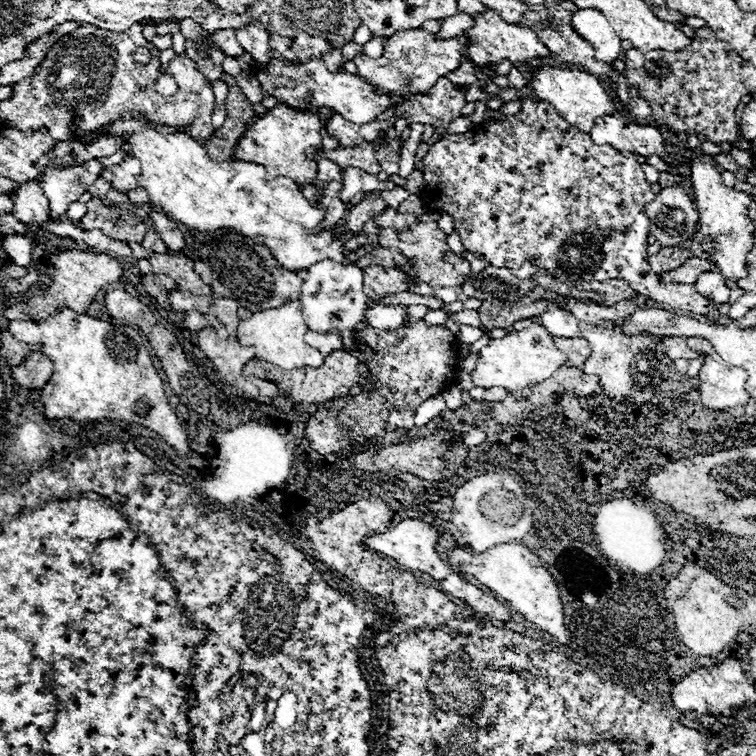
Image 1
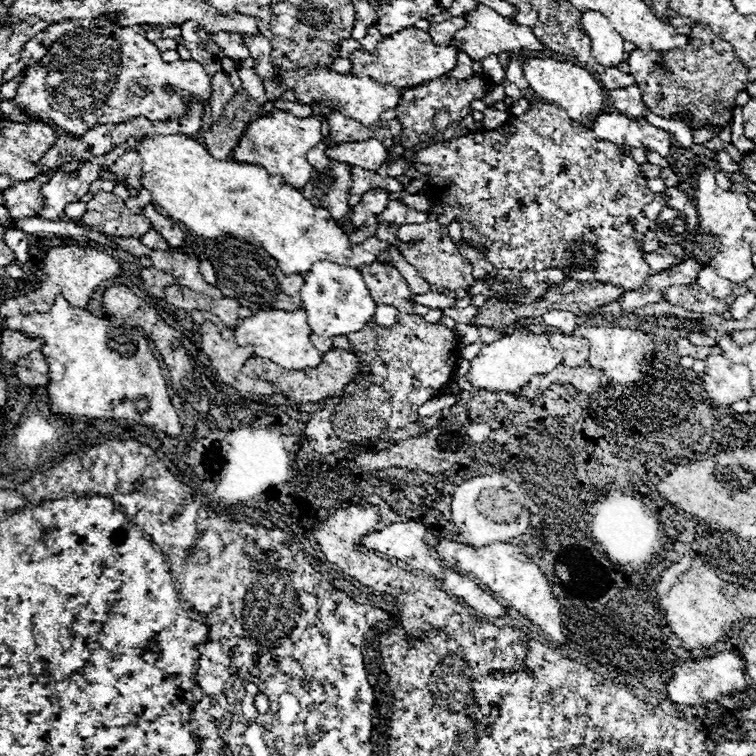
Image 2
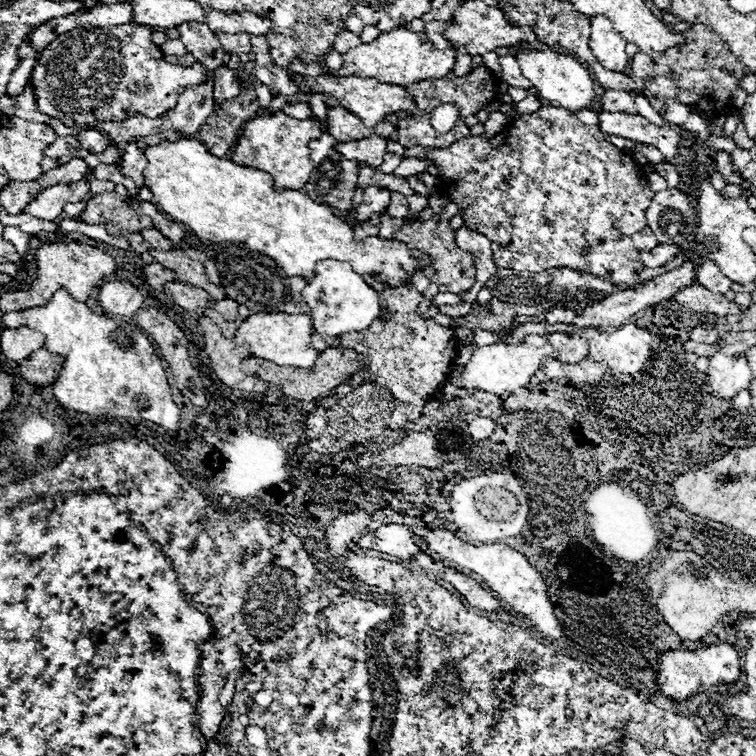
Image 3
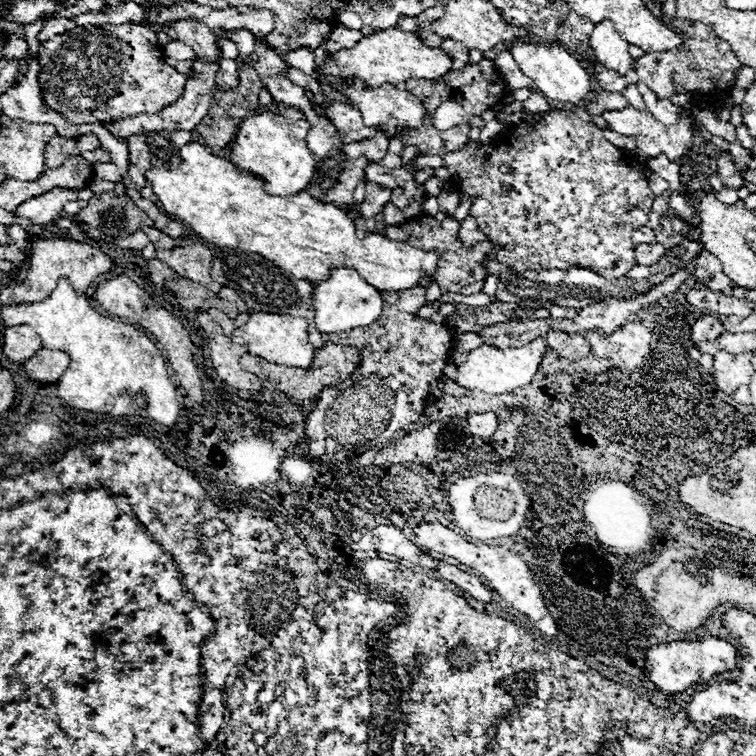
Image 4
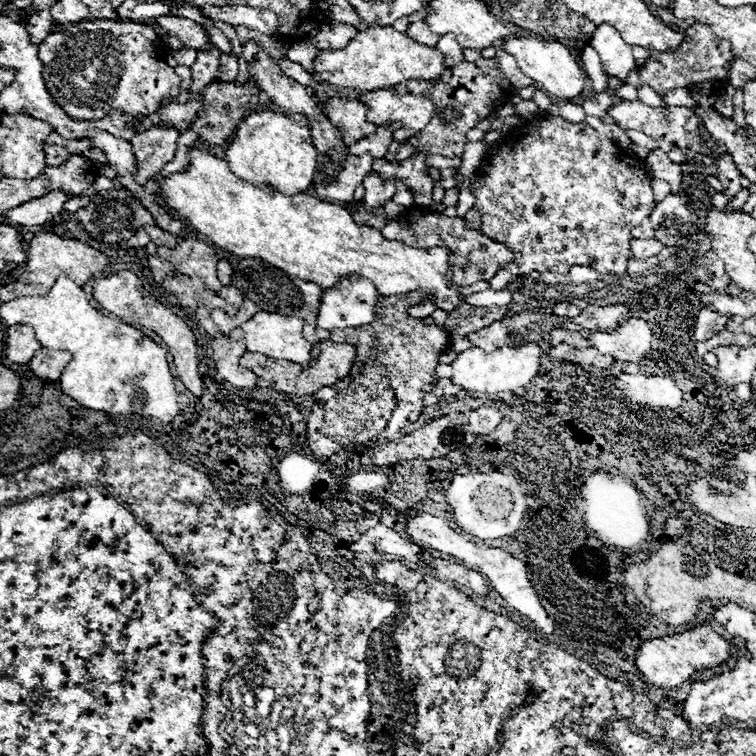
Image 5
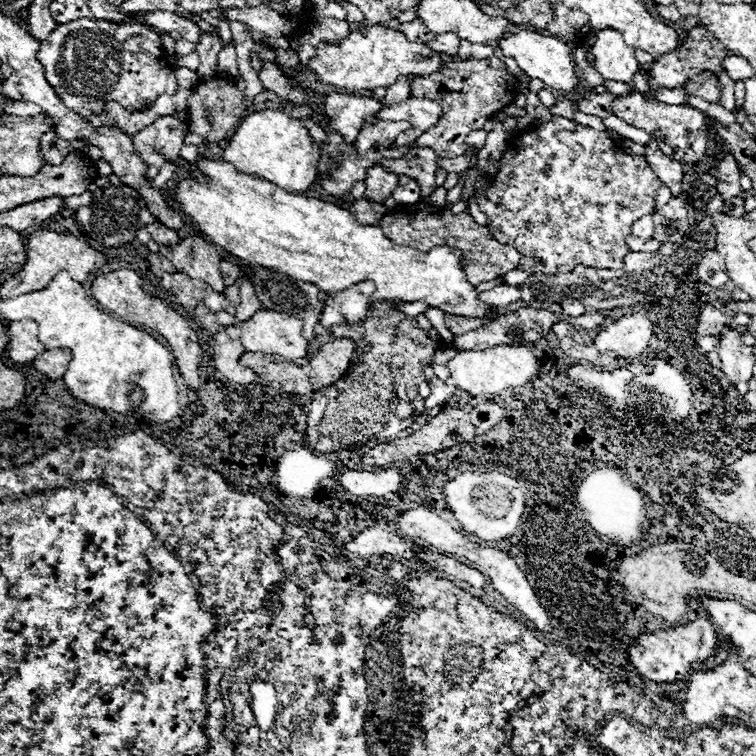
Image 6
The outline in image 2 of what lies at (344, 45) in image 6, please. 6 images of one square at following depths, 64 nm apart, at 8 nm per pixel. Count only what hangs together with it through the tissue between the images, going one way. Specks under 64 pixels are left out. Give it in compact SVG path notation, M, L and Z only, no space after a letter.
M408 28L408 30L400 30L396 34L384 36L378 42L376 52L354 50L348 60L352 62L350 74L368 76L376 82L390 84L390 86L396 86L396 88L404 90L404 88L412 88L412 86L418 86L426 80L430 82L430 80L436 80L436 78L448 74L450 70L454 70L456 58L458 58L458 46L456 44L450 44L450 46L442 48L442 46L436 46L424 30Z

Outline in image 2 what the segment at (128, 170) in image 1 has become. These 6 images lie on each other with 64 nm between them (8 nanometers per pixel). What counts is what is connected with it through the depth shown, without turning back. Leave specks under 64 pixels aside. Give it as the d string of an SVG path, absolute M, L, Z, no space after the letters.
M128 148L126 154L120 157L112 166L108 167L109 171L119 175L126 176L126 182L132 188L140 188L140 176L142 176L142 159L140 154L134 148Z

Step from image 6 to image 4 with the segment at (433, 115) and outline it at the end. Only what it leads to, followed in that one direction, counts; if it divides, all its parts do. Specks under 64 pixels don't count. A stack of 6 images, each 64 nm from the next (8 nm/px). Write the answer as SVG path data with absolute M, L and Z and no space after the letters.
M322 78L322 84L332 84L334 88L342 88L342 94L348 98L350 104L354 104L364 118L366 126L382 126L384 132L388 132L390 138L398 138L404 130L412 130L418 128L422 124L422 120L426 118L426 106L410 92L400 90L392 84L384 84L380 88L364 88L362 82L350 82L350 84L342 84L340 78Z

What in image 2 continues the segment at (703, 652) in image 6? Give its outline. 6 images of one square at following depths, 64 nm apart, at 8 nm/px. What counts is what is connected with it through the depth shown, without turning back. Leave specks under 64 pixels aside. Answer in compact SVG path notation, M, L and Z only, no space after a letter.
M722 650L700 660L678 660L672 668L672 678L666 684L666 692L678 706L700 706L704 702L716 702L724 694L742 692L746 686L742 660L732 650Z

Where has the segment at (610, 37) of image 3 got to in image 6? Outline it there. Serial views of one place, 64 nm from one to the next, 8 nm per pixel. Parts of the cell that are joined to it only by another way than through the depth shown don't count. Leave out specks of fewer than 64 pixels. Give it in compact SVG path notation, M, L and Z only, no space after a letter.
M606 28L596 32L597 41L591 46L595 57L595 68L604 80L616 80L632 86L634 74L640 74L640 62L636 60L634 48L630 48L622 34Z

